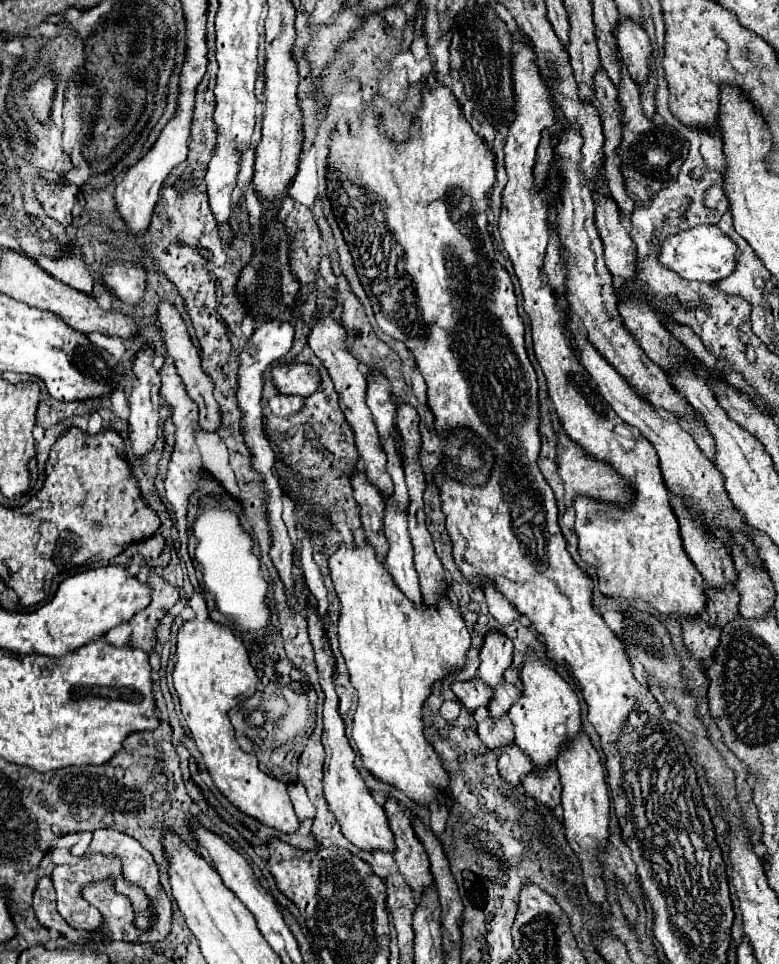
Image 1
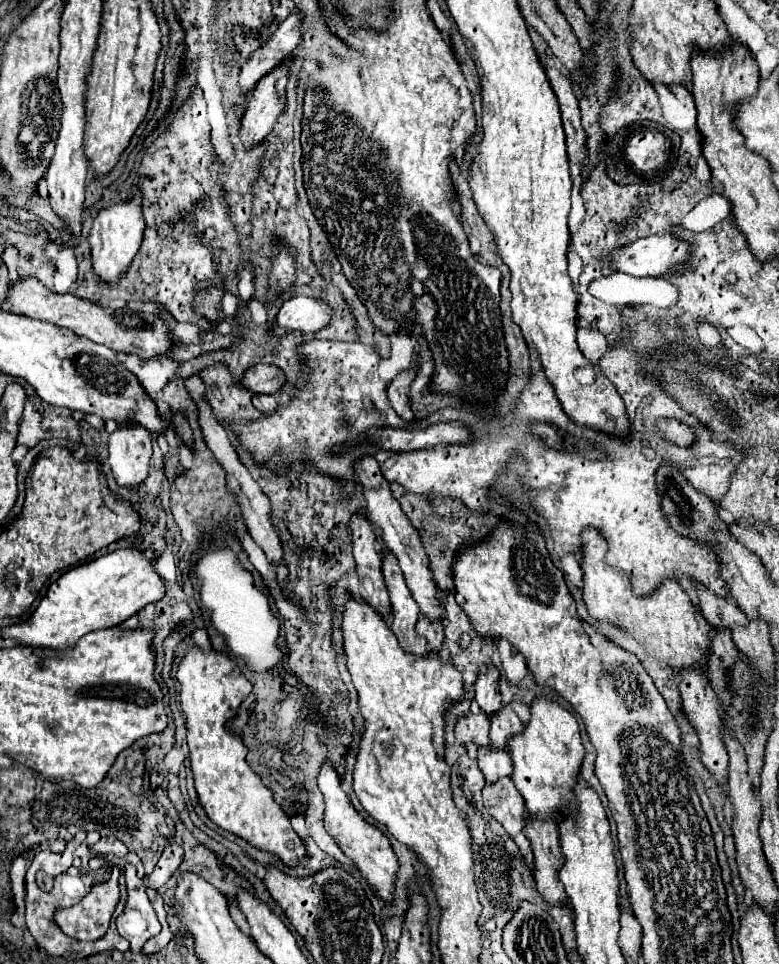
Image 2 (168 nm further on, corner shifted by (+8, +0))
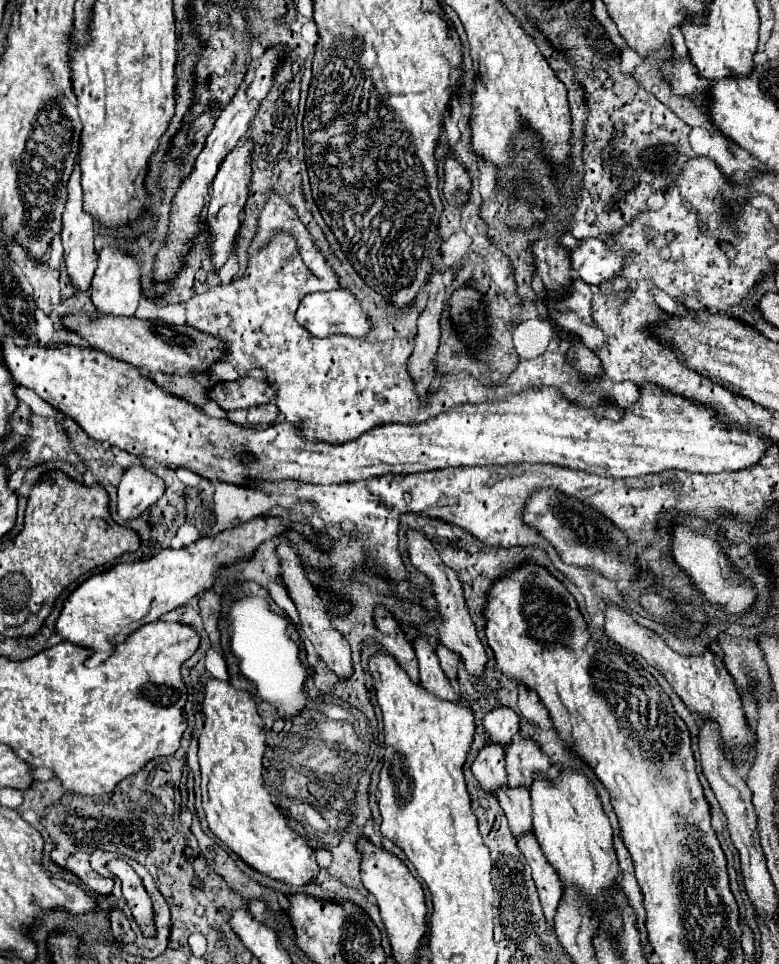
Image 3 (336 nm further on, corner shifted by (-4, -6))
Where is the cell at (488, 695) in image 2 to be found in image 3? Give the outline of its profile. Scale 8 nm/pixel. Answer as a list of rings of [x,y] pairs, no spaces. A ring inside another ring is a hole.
[[[501,706],[491,710],[483,718],[483,726],[487,730],[487,738],[505,748],[511,744],[513,736],[519,732],[519,716],[513,710]]]

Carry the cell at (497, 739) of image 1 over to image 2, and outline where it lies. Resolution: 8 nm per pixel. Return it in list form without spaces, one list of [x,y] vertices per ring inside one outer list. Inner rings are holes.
[[[479,746],[477,750],[477,762],[481,772],[485,774],[487,782],[495,782],[501,776],[509,776],[513,772],[513,762],[509,758],[509,752],[505,748],[495,746]]]

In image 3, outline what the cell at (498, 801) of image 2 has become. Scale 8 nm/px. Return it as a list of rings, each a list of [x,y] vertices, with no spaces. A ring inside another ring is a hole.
[[[523,836],[519,840],[519,850],[525,854],[531,870],[533,870],[533,880],[537,884],[537,892],[539,892],[539,900],[543,906],[543,914],[547,924],[553,928],[553,918],[559,906],[559,900],[563,896],[563,888],[561,888],[561,880],[555,876],[553,866],[545,860],[545,854],[541,852],[535,836]]]

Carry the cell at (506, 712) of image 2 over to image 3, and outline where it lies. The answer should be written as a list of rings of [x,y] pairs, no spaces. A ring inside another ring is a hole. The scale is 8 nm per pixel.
[[[519,738],[519,742],[511,742],[505,752],[511,788],[531,788],[535,776],[547,776],[551,772],[549,758],[529,738]]]

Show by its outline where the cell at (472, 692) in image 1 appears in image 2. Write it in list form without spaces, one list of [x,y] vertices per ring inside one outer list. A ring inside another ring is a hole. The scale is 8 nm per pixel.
[[[469,712],[467,716],[461,716],[455,724],[455,736],[461,744],[471,740],[477,746],[489,746],[489,718],[481,712]]]

